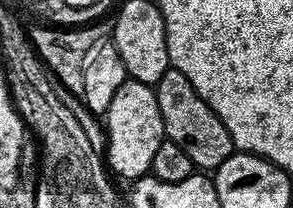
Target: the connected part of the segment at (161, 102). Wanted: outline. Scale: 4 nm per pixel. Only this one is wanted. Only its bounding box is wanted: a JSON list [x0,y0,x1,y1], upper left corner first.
[153,67,235,173]

